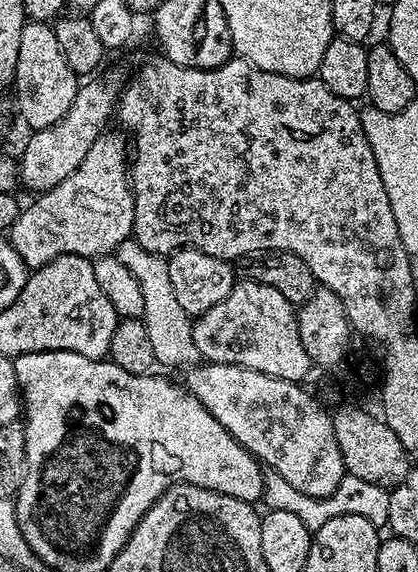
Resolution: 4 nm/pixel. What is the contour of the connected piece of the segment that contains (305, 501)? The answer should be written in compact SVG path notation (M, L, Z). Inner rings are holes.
M267 469L263 472L262 502L264 505L266 504L265 507L268 510L296 514L312 533L325 525L327 521L347 515L365 517L366 520L378 527L386 526L389 515L389 495L390 492L386 488L370 484L361 477L346 474L329 497L313 498L298 492L276 471Z

